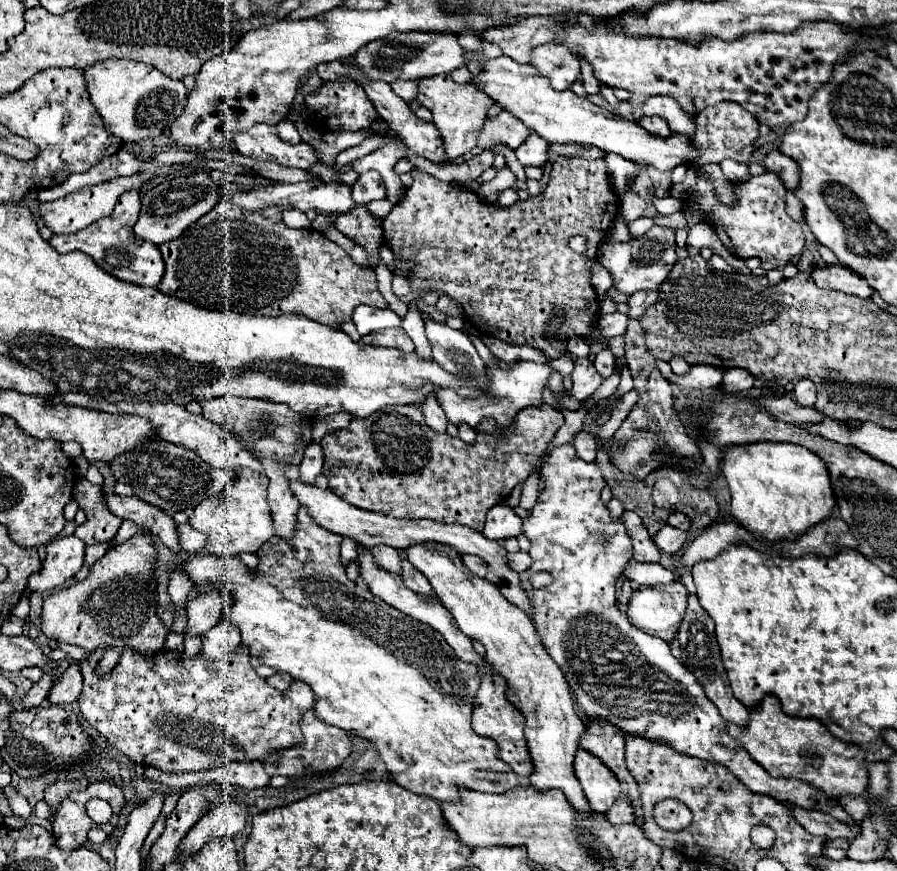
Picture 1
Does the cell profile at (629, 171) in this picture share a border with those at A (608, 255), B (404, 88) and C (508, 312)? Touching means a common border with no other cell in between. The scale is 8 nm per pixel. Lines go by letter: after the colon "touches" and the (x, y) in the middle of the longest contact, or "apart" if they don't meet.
A: apart
B: apart
C: touches (610, 179)

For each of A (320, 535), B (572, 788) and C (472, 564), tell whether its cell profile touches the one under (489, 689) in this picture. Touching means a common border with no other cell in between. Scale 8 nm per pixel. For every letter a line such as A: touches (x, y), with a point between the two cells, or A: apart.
A: touches (488, 737)
B: touches (524, 718)
C: apart

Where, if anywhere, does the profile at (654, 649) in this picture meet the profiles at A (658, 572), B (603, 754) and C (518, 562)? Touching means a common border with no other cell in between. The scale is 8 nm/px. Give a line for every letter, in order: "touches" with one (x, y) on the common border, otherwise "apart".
A: touches (626, 565)
B: touches (607, 723)
C: touches (530, 565)

